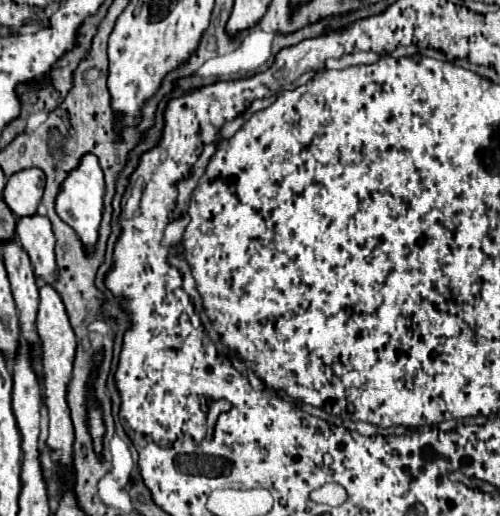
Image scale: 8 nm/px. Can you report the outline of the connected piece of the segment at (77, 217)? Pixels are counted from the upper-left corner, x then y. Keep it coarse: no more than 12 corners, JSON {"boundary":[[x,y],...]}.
{"boundary":[[82,155],[60,185],[56,213],[94,251],[104,175]]}

